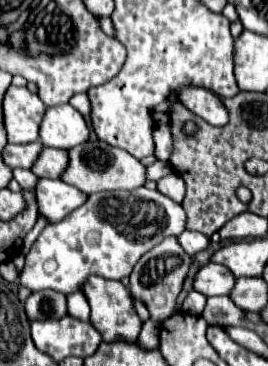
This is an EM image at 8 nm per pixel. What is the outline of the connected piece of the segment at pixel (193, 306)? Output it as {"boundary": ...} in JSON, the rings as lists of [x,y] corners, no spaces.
{"boundary":[[[190,292],[182,304],[182,310],[184,312],[190,312],[190,314],[200,314],[202,308],[206,306],[206,296],[200,296],[198,292]]]}

